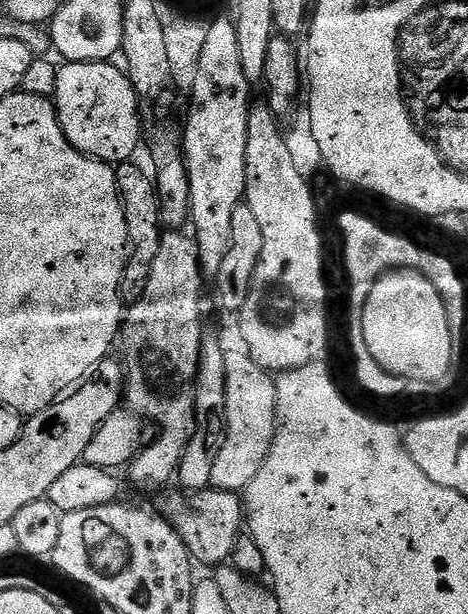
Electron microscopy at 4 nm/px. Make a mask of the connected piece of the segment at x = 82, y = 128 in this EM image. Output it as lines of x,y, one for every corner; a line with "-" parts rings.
64,62
58,68
53,102
65,137
81,154
118,165
128,162
138,149
141,122
138,98
130,77
122,66
114,67
111,63
114,62

